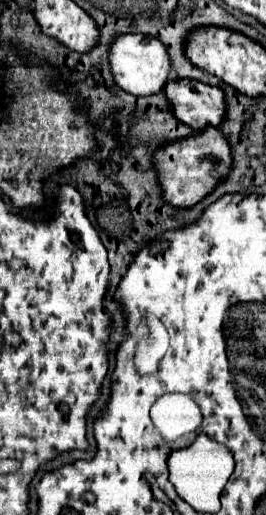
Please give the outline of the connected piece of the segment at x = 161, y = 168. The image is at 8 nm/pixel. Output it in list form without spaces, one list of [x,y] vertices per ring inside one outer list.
[[[207,126],[205,130],[191,134],[189,138],[179,138],[177,142],[167,142],[159,146],[153,154],[153,166],[157,170],[157,182],[161,186],[161,198],[177,208],[189,208],[207,196],[219,180],[229,174],[231,150],[223,134]]]

